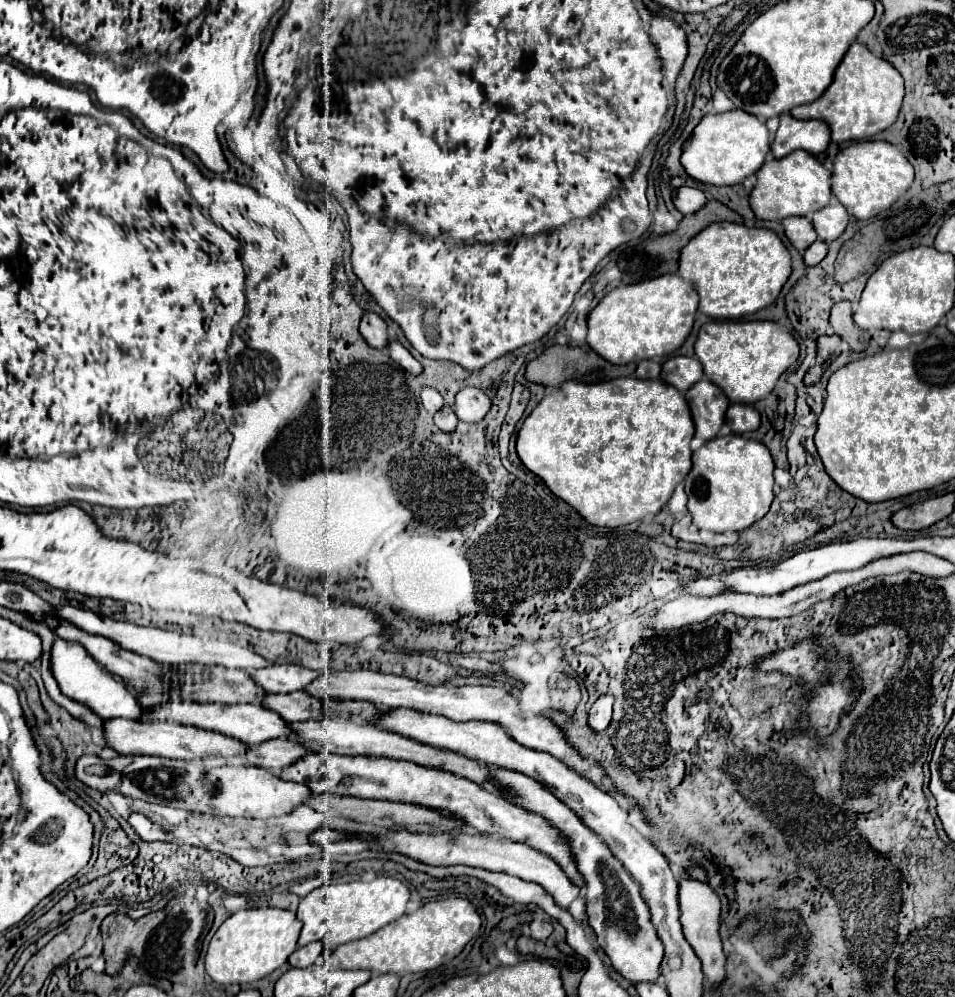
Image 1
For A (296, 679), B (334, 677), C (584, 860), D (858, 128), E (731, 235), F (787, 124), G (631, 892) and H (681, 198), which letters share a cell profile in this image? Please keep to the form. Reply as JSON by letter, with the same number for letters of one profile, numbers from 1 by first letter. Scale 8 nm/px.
{"A":1,"B":2,"C":3,"D":4,"E":5,"F":6,"G":3,"H":7}

